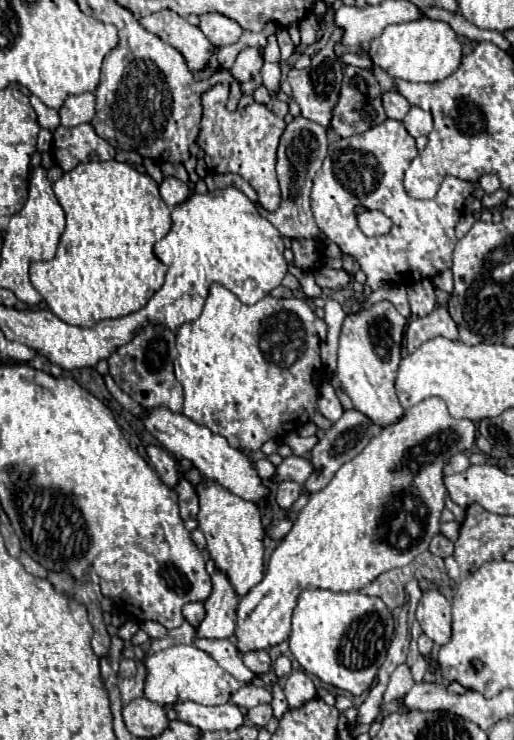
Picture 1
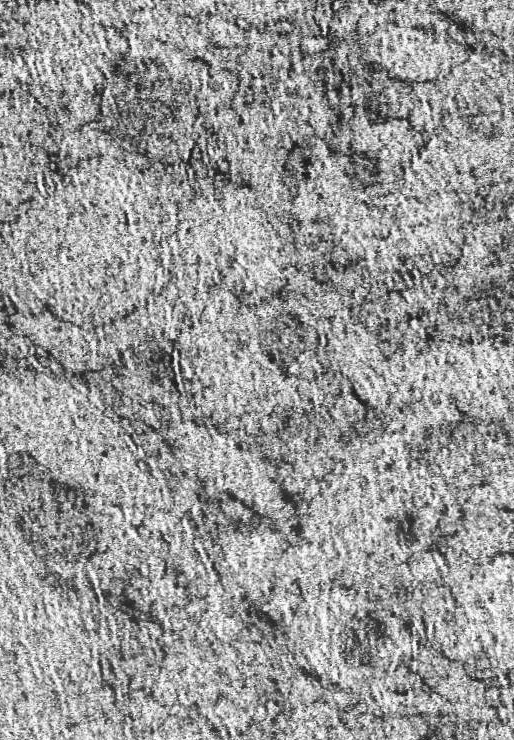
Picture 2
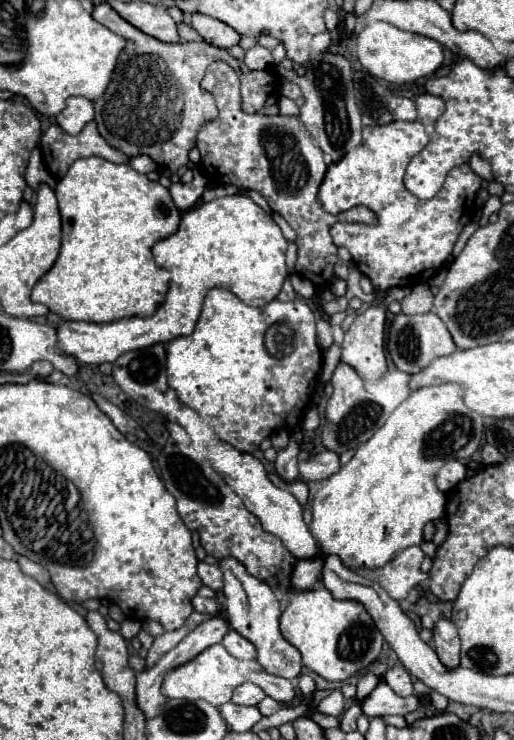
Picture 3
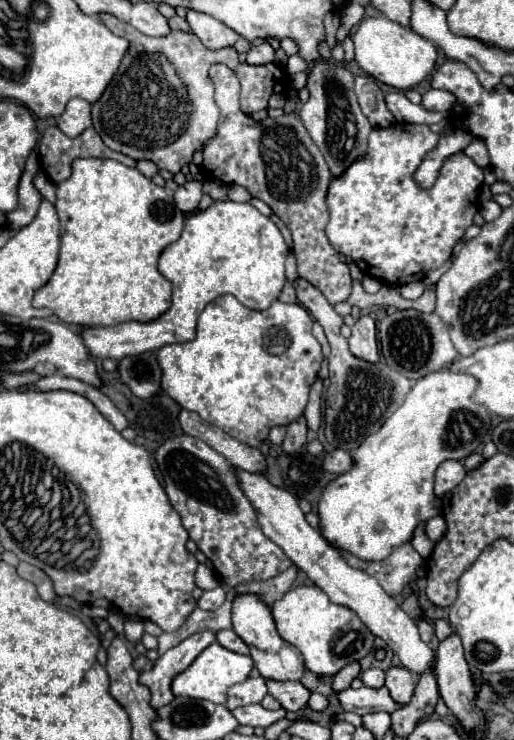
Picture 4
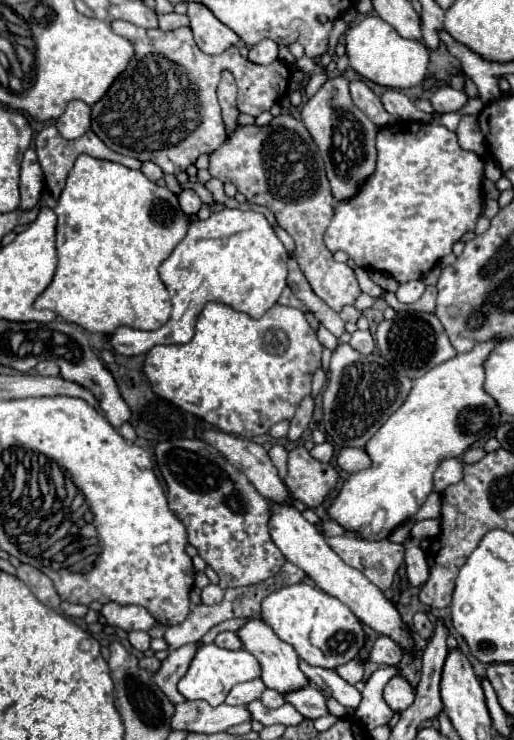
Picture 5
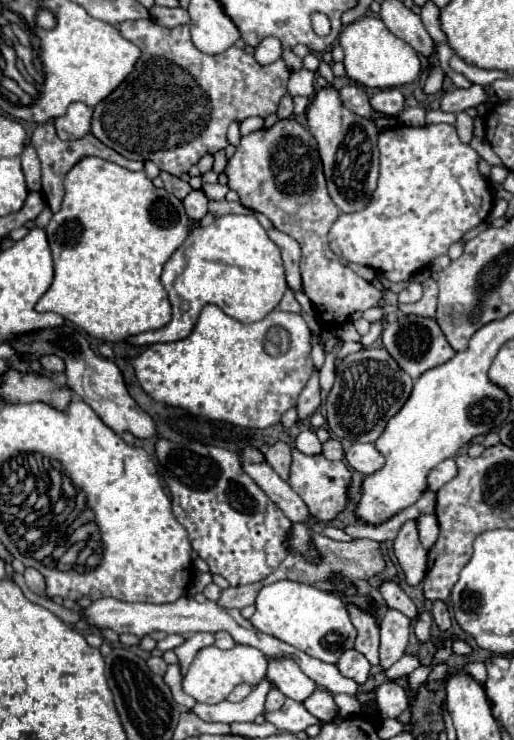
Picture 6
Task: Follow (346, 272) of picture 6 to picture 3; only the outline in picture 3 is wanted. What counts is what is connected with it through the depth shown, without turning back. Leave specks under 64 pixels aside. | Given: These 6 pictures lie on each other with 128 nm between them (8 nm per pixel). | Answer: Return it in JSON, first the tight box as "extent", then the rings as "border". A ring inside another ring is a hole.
{"extent":[196,60,376,296],"border":[[[222,60],[212,62],[200,84],[206,92],[216,98],[218,118],[206,122],[198,130],[196,148],[202,154],[202,166],[214,184],[236,184],[240,188],[250,188],[260,192],[270,208],[278,212],[298,234],[298,260],[296,272],[310,282],[320,280],[328,284],[334,296],[346,294],[346,282],[334,274],[334,264],[338,260],[338,248],[330,238],[330,228],[336,222],[360,222],[368,225],[376,222],[376,214],[364,206],[338,215],[326,214],[318,206],[318,188],[326,174],[324,154],[298,120],[298,116],[266,116],[264,112],[246,114],[240,108],[240,80],[238,74]]]}

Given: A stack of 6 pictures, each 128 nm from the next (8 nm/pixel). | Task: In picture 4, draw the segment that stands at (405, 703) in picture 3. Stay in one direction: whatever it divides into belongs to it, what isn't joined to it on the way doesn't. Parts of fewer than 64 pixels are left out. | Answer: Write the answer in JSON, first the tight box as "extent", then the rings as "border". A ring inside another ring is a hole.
{"extent":[338,686,402,716],"border":[[[386,686],[382,688],[360,688],[360,690],[344,690],[338,694],[340,704],[346,712],[356,712],[360,716],[364,714],[372,714],[372,712],[394,712],[398,708],[402,708],[402,704],[396,704],[388,692]]]}

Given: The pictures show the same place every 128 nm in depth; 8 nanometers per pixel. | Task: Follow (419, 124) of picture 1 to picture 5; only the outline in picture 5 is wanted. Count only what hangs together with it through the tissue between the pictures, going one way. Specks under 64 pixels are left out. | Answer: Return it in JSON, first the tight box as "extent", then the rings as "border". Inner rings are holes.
{"extent":[430,86,468,114],"border":[[[444,86],[432,94],[430,104],[436,112],[446,114],[446,112],[456,112],[458,108],[462,108],[466,104],[466,100],[468,100],[468,96],[464,92],[454,90],[450,86]]]}

